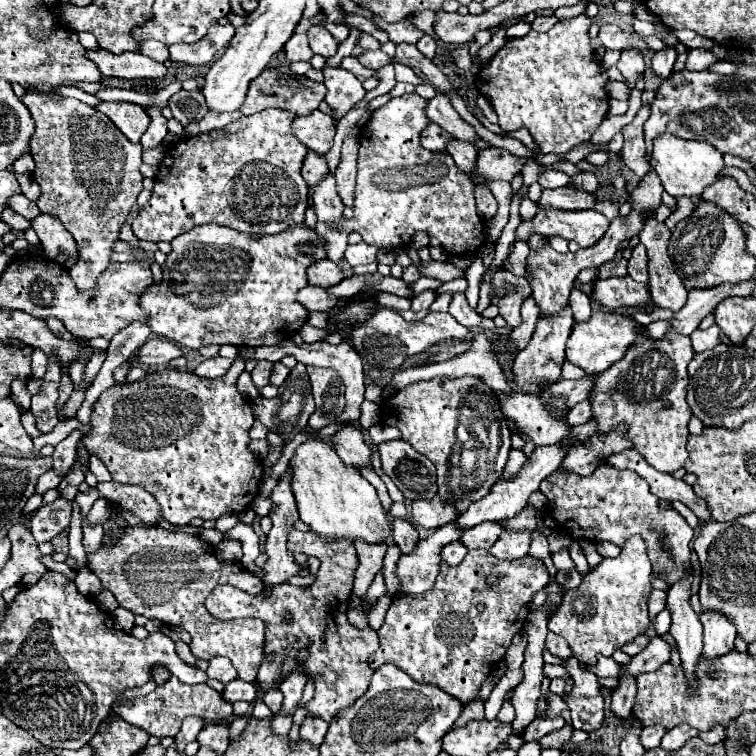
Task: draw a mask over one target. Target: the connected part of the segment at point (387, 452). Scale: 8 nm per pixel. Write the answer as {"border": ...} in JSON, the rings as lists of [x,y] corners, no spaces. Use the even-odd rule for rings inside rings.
{"border":[[[386,441],[378,445],[382,471],[396,483],[406,499],[432,499],[436,497],[436,467],[406,441]]]}

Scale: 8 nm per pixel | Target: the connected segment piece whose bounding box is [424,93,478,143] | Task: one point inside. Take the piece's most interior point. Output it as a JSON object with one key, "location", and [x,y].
{"location":[440,110]}

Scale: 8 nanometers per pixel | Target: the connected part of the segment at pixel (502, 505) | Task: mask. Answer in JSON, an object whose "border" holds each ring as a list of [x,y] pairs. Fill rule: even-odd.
{"border":[[[566,445],[536,447],[536,449],[532,451],[532,455],[528,457],[528,461],[520,467],[520,471],[518,471],[514,477],[496,481],[496,483],[492,485],[492,491],[488,491],[488,495],[486,495],[484,499],[472,503],[472,507],[468,507],[468,511],[462,513],[462,515],[456,519],[456,523],[458,523],[462,529],[470,529],[470,527],[474,527],[474,525],[478,525],[478,523],[482,523],[482,521],[506,521],[506,519],[516,517],[516,515],[524,509],[528,497],[530,497],[534,491],[538,491],[538,487],[540,487],[540,483],[546,479],[546,475],[550,475],[552,471],[558,469],[558,465],[560,465],[566,449],[568,449]]]}

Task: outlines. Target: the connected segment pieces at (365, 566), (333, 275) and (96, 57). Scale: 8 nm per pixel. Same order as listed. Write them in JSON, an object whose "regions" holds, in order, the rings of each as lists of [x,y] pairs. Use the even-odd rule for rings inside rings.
{"regions":[[[[362,539],[354,541],[356,553],[358,553],[358,569],[356,569],[356,579],[354,579],[354,595],[364,597],[368,587],[374,581],[374,575],[382,569],[382,559],[386,553],[386,545],[378,543],[378,545],[370,545]]],[[[320,259],[320,263],[312,263],[306,275],[308,275],[308,283],[318,287],[330,287],[344,279],[344,273],[338,269],[338,265],[328,259]]],[[[98,49],[98,51],[86,51],[86,57],[100,67],[104,77],[164,79],[164,75],[168,73],[168,67],[164,63],[156,63],[154,59],[140,55],[138,51],[114,55],[104,49]]]]}

